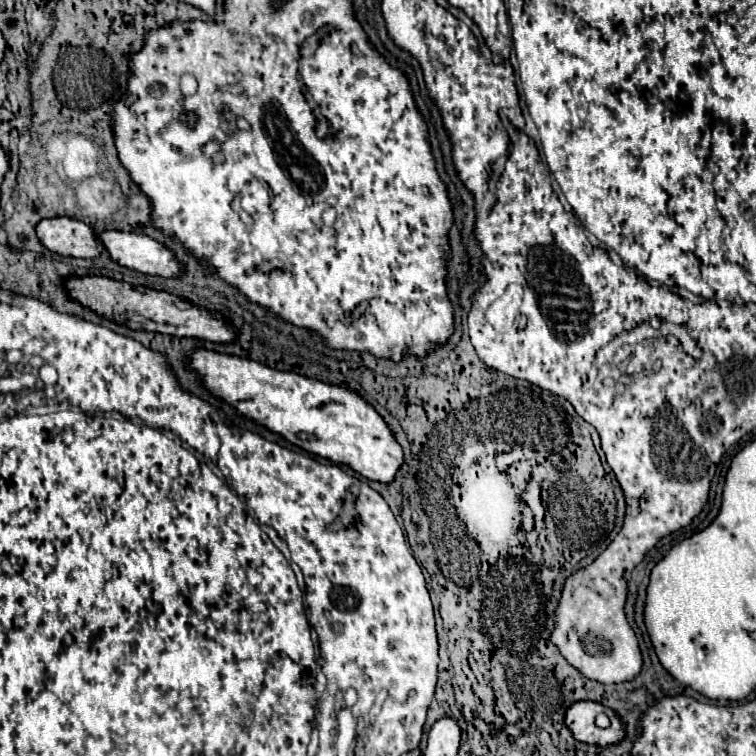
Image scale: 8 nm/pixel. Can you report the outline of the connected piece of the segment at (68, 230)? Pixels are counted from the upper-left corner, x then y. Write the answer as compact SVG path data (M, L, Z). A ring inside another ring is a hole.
M50 218L42 220L36 226L40 242L60 254L60 256L74 256L74 258L98 258L104 252L102 242L94 234L94 230L78 222L74 218Z

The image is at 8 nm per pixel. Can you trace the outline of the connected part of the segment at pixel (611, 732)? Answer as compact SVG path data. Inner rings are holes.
M576 702L574 706L570 706L570 710L566 712L566 726L572 730L574 738L586 744L596 744L596 746L610 746L610 744L618 744L624 738L624 722L620 720L620 716L610 710L610 720L612 726L610 728L598 728L596 726L596 714L606 712L608 708L598 704L598 702Z

